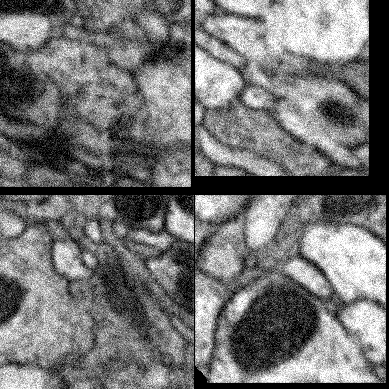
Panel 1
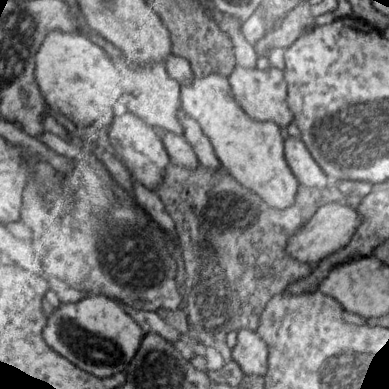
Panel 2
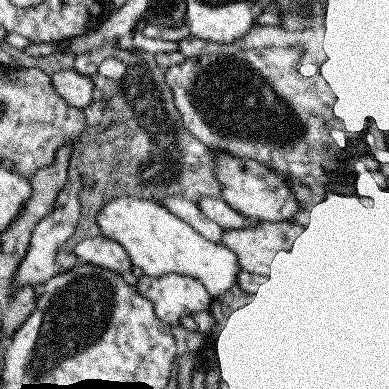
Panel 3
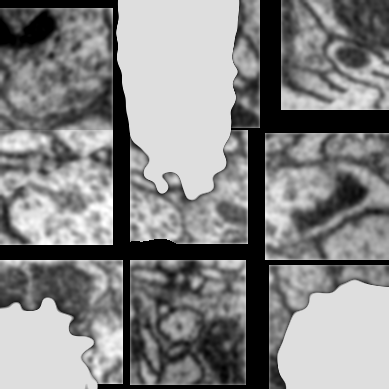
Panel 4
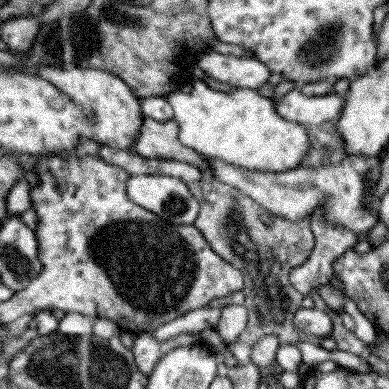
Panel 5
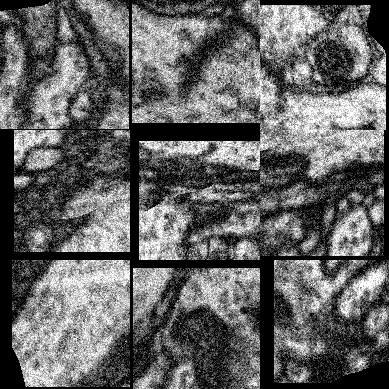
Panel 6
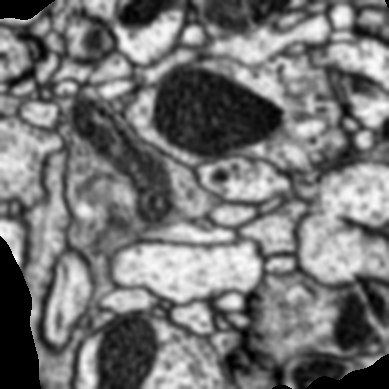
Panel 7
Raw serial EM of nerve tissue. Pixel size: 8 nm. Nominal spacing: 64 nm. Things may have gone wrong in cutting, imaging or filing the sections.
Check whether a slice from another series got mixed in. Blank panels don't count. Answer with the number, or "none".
6

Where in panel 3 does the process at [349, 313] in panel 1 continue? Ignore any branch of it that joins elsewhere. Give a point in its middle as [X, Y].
[177, 295]

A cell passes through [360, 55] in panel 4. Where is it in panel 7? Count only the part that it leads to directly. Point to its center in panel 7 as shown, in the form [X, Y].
[240, 179]

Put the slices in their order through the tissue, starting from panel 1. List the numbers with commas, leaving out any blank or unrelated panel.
1, 2, 3, 7, 5, 4

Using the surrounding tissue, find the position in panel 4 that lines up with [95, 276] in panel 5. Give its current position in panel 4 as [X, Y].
[15, 17]

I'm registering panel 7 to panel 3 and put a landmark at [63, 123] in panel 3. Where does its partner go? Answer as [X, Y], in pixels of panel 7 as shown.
[45, 152]

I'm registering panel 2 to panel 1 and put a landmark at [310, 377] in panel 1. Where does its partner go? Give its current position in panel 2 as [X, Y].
[345, 80]

